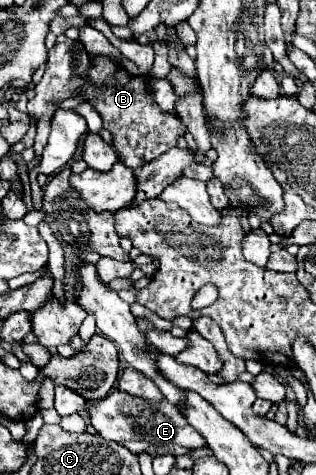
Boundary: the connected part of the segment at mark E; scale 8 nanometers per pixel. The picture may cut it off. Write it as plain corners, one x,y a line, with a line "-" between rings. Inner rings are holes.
115,389
105,399
101,399
99,405
91,405
87,413
89,413
89,423
95,427
95,431
103,439
125,445
133,455
149,453
151,457
157,457
157,455
179,457
193,449
205,447
205,439
201,439
201,435
193,431
187,419
177,411
177,407
173,407
171,403
165,403
165,399
147,401

